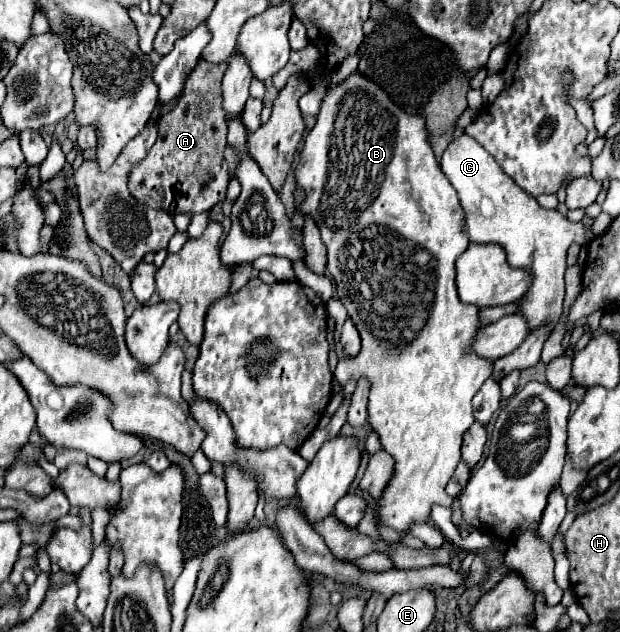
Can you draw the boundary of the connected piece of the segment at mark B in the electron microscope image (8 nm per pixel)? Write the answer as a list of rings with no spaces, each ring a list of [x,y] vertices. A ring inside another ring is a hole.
[[[353,72],[349,78],[345,78],[343,82],[335,84],[335,86],[327,86],[327,92],[323,96],[323,102],[321,102],[321,108],[317,114],[317,124],[313,126],[313,130],[305,138],[301,162],[297,164],[295,178],[297,178],[297,186],[303,188],[307,194],[305,202],[301,204],[301,214],[309,214],[321,230],[321,238],[327,246],[327,256],[329,256],[329,274],[335,280],[337,298],[347,308],[347,314],[355,322],[355,326],[361,334],[361,340],[363,340],[363,346],[361,346],[361,352],[357,358],[343,360],[337,364],[335,378],[339,384],[345,384],[349,378],[359,380],[363,374],[365,374],[365,378],[369,378],[371,388],[367,423],[372,430],[377,432],[385,452],[389,452],[395,458],[395,474],[393,474],[393,478],[391,478],[391,482],[385,488],[385,494],[381,498],[379,520],[385,526],[395,528],[397,532],[407,532],[411,522],[425,522],[429,518],[431,506],[435,502],[441,506],[451,506],[453,498],[445,494],[445,484],[449,482],[457,462],[461,460],[463,434],[473,424],[471,398],[481,388],[481,384],[493,374],[493,362],[485,360],[473,352],[473,338],[477,338],[477,332],[483,328],[479,308],[471,306],[471,304],[463,304],[459,300],[457,288],[455,288],[455,260],[469,246],[467,238],[461,234],[463,212],[461,212],[461,206],[457,200],[457,192],[453,190],[449,180],[443,176],[443,172],[435,160],[435,154],[429,146],[429,132],[427,132],[425,120],[409,116],[407,112],[397,108],[397,104],[393,104],[389,94],[379,84],[375,84],[373,80],[369,80],[367,76],[363,76],[359,72]]]

